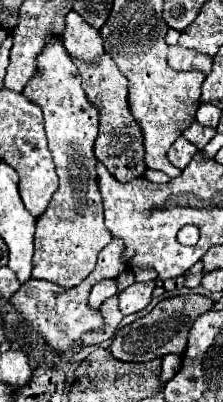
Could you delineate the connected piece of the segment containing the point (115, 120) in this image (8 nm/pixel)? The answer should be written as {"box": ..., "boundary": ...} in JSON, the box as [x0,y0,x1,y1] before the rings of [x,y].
{"box":[76,56,146,182],"boundary":[[[102,56],[98,64],[76,64],[82,76],[82,88],[94,104],[100,108],[100,130],[98,138],[94,142],[94,154],[96,160],[100,160],[110,174],[116,176],[120,182],[130,182],[134,178],[140,178],[146,170],[144,164],[144,148],[142,148],[142,132],[138,124],[134,122],[130,110],[128,110],[128,80],[118,72],[118,66],[110,56]]]}

